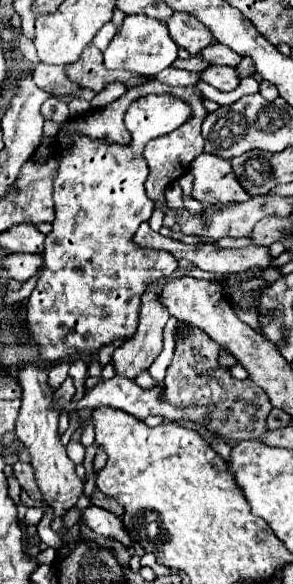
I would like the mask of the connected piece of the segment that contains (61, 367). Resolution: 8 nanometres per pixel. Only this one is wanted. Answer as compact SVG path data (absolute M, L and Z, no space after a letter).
M59 360L51 366L49 370L49 376L51 376L51 382L55 384L55 388L59 388L63 384L63 380L67 378L67 372L69 372L69 360Z

